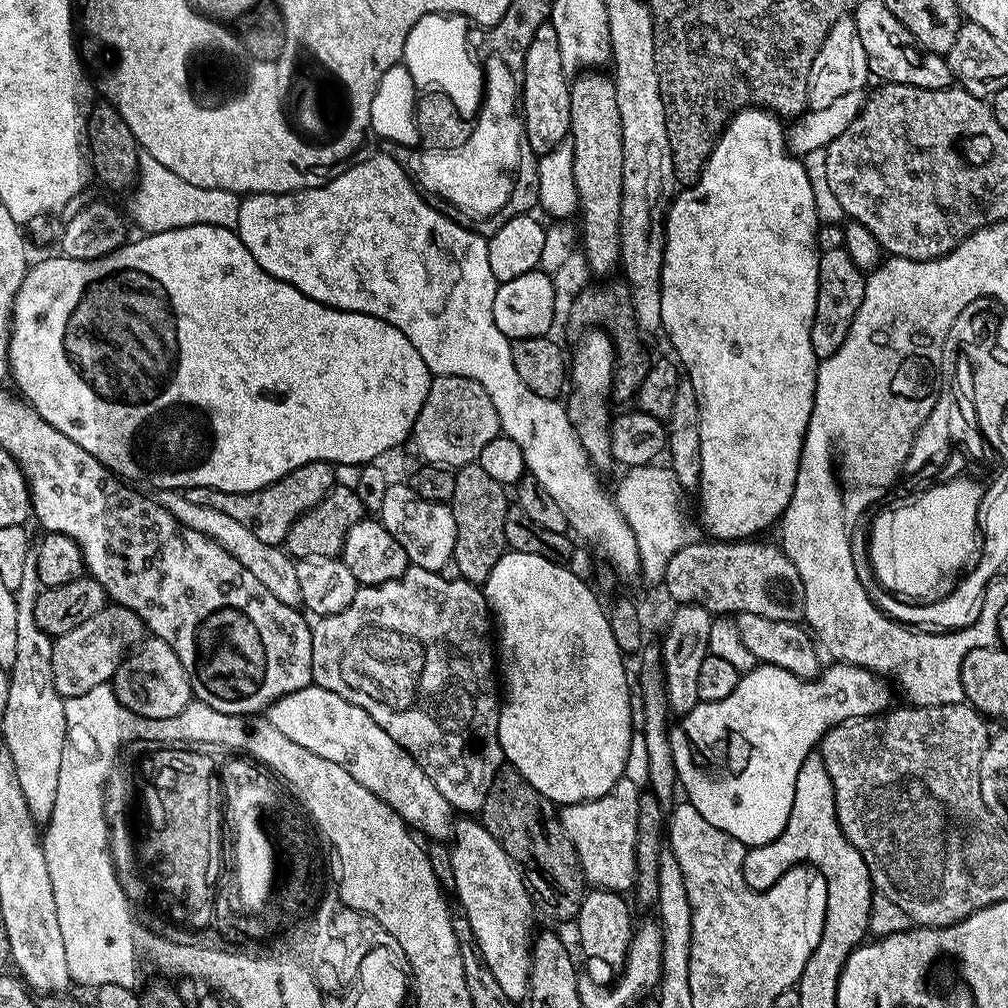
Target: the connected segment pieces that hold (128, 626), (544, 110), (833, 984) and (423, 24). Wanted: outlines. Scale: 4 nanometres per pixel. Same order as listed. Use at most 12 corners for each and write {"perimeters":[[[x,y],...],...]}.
{"perimeters":[[[109,603],[52,641],[58,694],[109,683],[145,636]],[[558,34],[523,49],[522,132],[538,157],[570,136]],[[808,756],[782,834],[748,848],[751,887],[803,863],[826,878],[804,1002],[832,1002],[869,935],[874,889],[836,820],[824,759]],[[423,15],[402,62],[417,89],[444,92],[473,119],[484,72],[468,18]]]}

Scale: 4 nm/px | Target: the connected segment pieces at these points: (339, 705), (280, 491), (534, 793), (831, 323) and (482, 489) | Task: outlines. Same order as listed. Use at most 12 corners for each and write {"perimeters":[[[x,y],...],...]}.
{"perimeters":[[[311,683],[266,719],[429,841],[454,810],[362,706]],[[306,462],[253,492],[185,487],[192,504],[280,546],[296,519],[337,487],[337,469]],[[516,768],[490,782],[478,819],[538,904],[575,921],[586,895],[557,805]],[[843,247],[820,257],[810,342],[817,361],[846,342],[865,275]],[[479,462],[455,469],[452,559],[482,586],[506,551],[510,496]]]}

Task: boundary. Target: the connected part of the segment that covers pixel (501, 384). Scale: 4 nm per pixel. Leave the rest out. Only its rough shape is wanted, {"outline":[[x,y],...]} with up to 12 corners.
{"outline":[[394,157],[254,192],[235,231],[319,304],[478,382],[613,573],[634,532],[494,322],[487,239]]}

